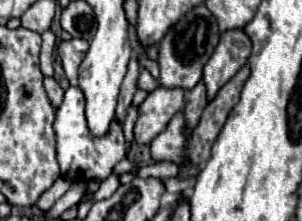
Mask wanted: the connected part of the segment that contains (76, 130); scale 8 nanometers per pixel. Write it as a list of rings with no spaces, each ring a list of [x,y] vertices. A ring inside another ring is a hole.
[[[70,87],[64,93],[64,101],[56,109],[54,131],[56,131],[56,153],[58,153],[60,171],[62,171],[62,177],[68,181],[74,181],[74,183],[82,179],[104,181],[114,171],[114,167],[126,157],[122,125],[118,119],[112,121],[108,135],[96,137],[88,131],[88,121],[84,119],[84,93],[80,91],[80,87]]]

